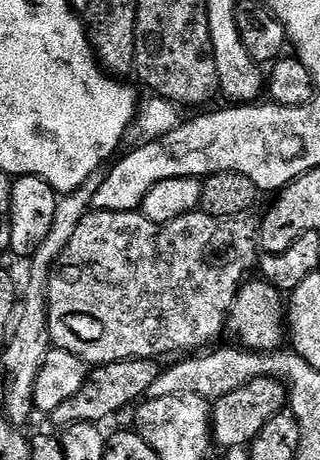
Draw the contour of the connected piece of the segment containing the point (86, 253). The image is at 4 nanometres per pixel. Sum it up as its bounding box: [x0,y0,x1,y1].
[48,209,260,367]

